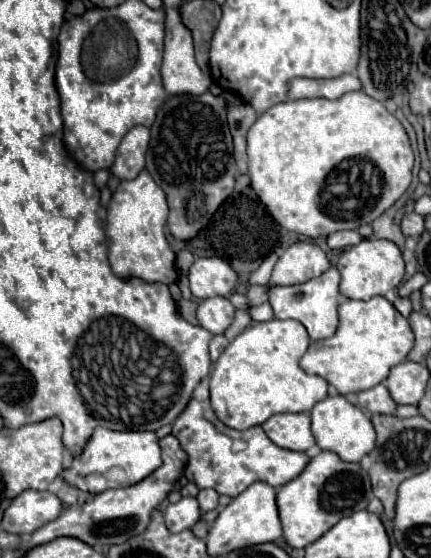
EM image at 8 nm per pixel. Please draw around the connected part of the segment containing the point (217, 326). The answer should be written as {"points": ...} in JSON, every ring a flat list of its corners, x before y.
{"points":[[225,296,207,298,197,308,199,324,213,334,223,334,233,322,233,316,235,316,235,306]]}

